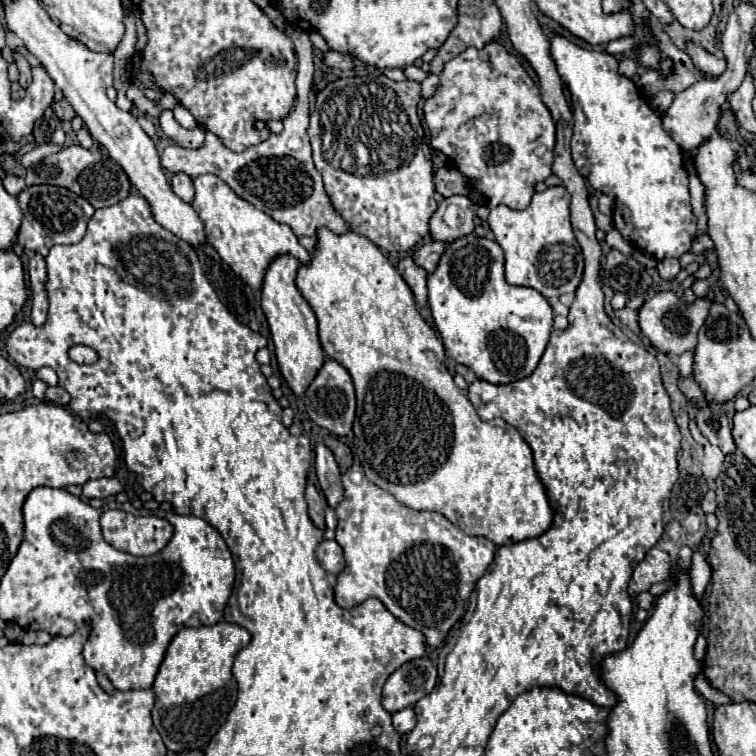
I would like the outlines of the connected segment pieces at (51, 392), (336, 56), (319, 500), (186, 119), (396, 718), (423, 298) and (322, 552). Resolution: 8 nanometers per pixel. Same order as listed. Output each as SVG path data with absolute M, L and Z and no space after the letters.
M60 386L48 387L45 393L45 398L59 406L67 406L69 404L69 394L65 392L65 388Z
M329 50L329 52L325 54L325 64L331 66L331 68L337 68L337 70L341 70L341 72L351 72L351 70L355 70L353 58L347 56L347 54L335 52L335 50Z
M309 482L307 488L305 488L305 500L307 500L307 504L309 504L309 516L311 516L311 520L315 522L315 526L325 528L325 514L323 514L323 512L325 512L327 502L325 502L325 498L321 496L321 492L315 488L313 482Z
M177 104L177 106L173 108L173 114L175 114L175 120L177 120L183 128L195 128L195 126L197 126L197 120L193 118L193 114L191 114L185 106Z
M405 708L405 710L393 714L393 726L399 734L409 734L415 728L415 722L417 720L415 720L413 708Z
M411 256L403 258L403 260L397 264L397 270L399 270L399 274L403 276L403 280L409 284L409 288L413 290L417 306L419 306L419 308L425 308L425 306L427 306L427 276L429 276L429 274L427 274L421 266L417 266Z
M323 540L317 548L317 560L319 564L331 572L331 574L341 574L345 568L345 558L343 550L335 540Z

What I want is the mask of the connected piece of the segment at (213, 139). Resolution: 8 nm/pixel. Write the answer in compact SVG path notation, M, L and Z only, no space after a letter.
M288 24L285 33L295 44L295 52L299 58L299 74L297 74L297 94L303 94L303 102L297 102L293 112L283 118L283 132L269 134L269 138L245 152L231 152L223 140L207 132L205 146L199 150L185 150L181 146L167 146L161 152L161 166L173 174L185 172L191 178L201 174L217 174L225 184L233 188L233 192L251 202L257 210L265 212L273 220L287 224L295 236L313 236L319 226L327 226L329 230L341 234L349 230L345 220L333 208L329 194L323 188L323 178L317 172L313 158L311 158L311 144L309 144L309 92L313 84L313 44L309 34L298 26Z

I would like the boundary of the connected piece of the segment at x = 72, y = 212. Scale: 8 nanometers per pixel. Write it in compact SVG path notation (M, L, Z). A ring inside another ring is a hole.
M29 186L17 196L17 200L23 210L19 244L23 248L39 252L41 256L47 256L49 248L55 244L77 244L79 240L83 240L87 222L95 212L95 208L83 196L57 186Z

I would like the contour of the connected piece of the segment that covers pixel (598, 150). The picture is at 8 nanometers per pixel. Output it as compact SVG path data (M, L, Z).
M563 36L551 38L551 56L557 64L557 70L567 82L571 92L575 128L573 128L573 162L577 170L589 180L589 184L611 196L615 200L613 224L633 246L653 254L657 260L679 258L681 254L691 250L691 240L697 234L697 216L689 204L689 188L687 174L683 168L683 154L677 144L673 144L671 136L661 128L661 116L653 112L643 96L639 96L635 84L617 74L619 62L607 52L585 50L575 46Z

